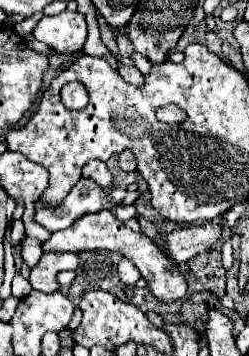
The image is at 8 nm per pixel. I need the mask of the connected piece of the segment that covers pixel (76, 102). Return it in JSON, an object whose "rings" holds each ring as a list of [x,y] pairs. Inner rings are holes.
{"rings":[[[78,81],[68,83],[68,91],[62,91],[62,103],[68,109],[82,109],[88,103],[88,93],[86,87]]]}

